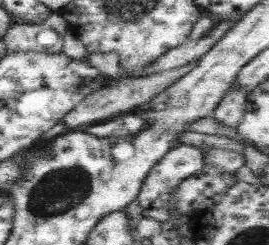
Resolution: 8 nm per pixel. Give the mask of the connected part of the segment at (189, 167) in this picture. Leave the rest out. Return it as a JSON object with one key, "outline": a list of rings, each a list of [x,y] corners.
{"outline":[[[179,145],[170,149],[149,169],[145,175],[143,184],[138,190],[138,206],[141,208],[143,217],[152,218],[157,222],[170,220],[169,201],[179,183],[197,172],[204,164],[201,151],[191,145]]]}

